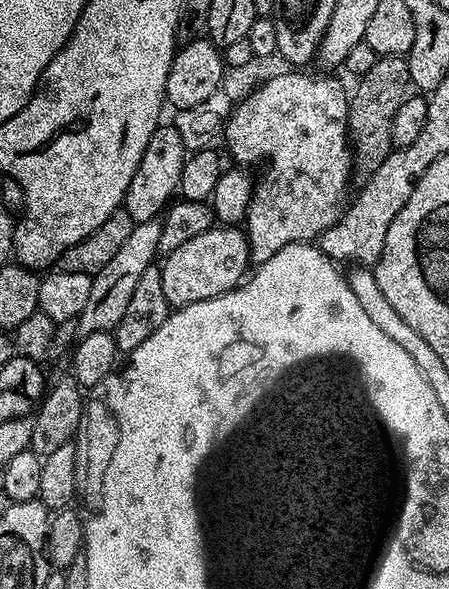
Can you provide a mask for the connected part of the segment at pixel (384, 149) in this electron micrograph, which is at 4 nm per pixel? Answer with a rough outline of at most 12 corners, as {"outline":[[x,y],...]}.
{"outline":[[377,57],[348,102],[355,172],[393,151],[394,114],[410,89],[404,57]]}

